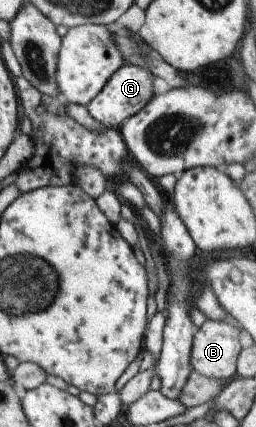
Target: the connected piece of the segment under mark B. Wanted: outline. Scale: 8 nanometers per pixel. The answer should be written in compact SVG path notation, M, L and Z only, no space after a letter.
M210 321L195 329L189 362L191 370L220 382L236 376L236 358L240 353L239 329L225 321Z

